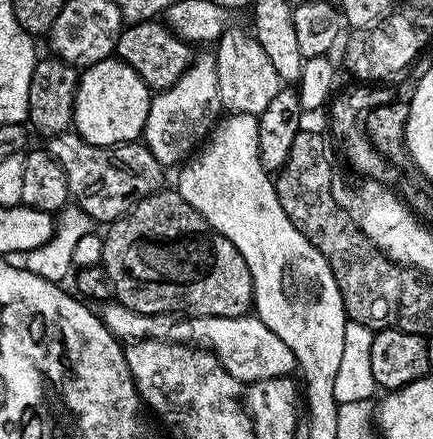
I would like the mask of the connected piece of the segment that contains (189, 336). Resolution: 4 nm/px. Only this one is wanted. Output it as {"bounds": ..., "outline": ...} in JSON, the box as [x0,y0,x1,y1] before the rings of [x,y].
{"bounds":[99,302,297,385],"outline":[[[105,302],[100,305],[99,315],[101,321],[107,326],[107,330],[122,342],[132,342],[135,340],[168,340],[171,344],[188,344],[205,351],[213,353],[218,362],[231,374],[231,378],[241,381],[242,385],[254,384],[256,380],[266,380],[267,378],[279,378],[280,376],[293,376],[297,368],[295,354],[291,354],[291,346],[279,338],[256,314],[240,316],[239,318],[223,318],[222,316],[191,316],[182,318],[177,314],[166,314],[164,316],[148,316],[139,314],[127,306],[116,302]]]}

